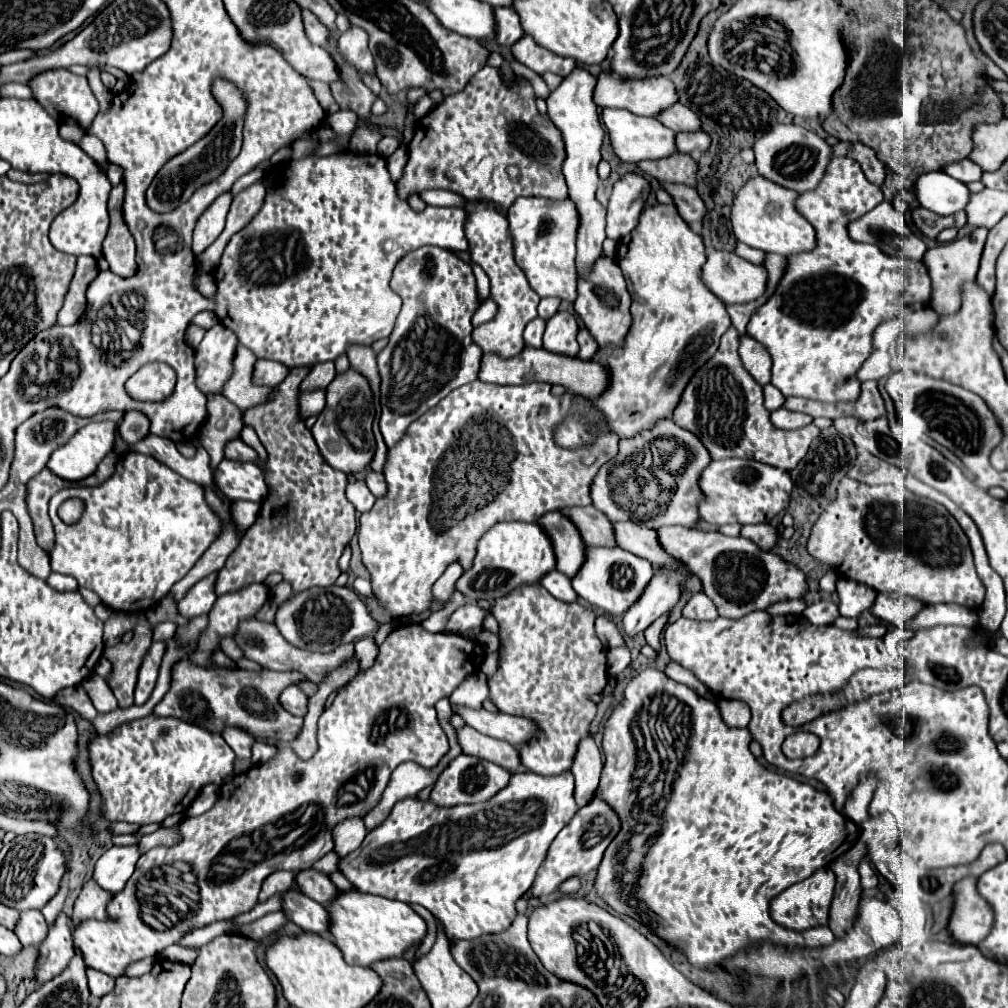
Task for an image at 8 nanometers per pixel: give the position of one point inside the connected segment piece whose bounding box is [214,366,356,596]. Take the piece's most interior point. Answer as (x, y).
(304, 523)

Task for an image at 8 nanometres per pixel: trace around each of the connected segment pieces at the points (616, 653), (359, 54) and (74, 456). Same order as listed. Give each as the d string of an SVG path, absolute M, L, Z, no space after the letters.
M620 646L620 648L610 648L608 650L608 672L612 672L614 676L622 674L628 664L630 664L630 650L628 646Z
M350 26L344 34L338 38L338 52L358 70L358 72L370 72L374 74L374 58L368 50L368 34L358 28Z
M90 422L66 446L60 446L52 456L46 468L58 478L66 480L84 480L94 474L102 458L114 448L114 432L118 422Z

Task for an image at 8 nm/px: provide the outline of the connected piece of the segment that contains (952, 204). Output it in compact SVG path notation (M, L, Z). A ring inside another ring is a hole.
M940 170L918 176L912 190L922 208L932 210L942 216L964 210L968 196L970 196L968 188L960 180L948 176Z

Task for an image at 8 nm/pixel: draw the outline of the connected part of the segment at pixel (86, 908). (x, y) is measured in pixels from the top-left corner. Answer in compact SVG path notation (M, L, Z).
M88 880L82 886L82 892L74 904L72 920L80 922L86 918L106 918L106 904L110 902L112 894L102 890L94 880Z

